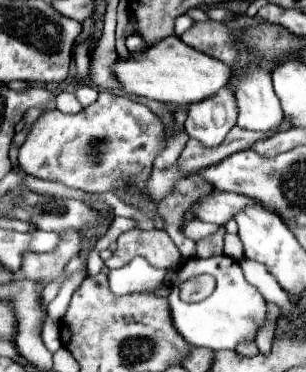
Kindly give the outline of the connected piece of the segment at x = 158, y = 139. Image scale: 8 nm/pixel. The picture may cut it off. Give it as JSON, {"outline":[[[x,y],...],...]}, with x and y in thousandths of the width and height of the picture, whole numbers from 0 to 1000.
{"outline":[[[333,245],[320,255],[320,272],[301,277],[294,288],[275,288],[261,304],[203,304],[190,293],[144,304],[111,336],[105,352],[92,358],[78,390],[65,395],[59,411],[59,444],[111,476],[157,481],[157,487],[190,487],[222,503],[281,513],[281,519],[392,519],[412,513],[412,546],[451,556],[451,562],[484,562],[503,573],[510,610],[529,610],[529,589],[516,583],[513,548],[500,540],[484,546],[477,519],[458,519],[444,497],[471,492],[497,460],[497,433],[516,417],[516,406],[536,395],[536,341],[529,325],[471,282],[431,272],[425,261],[405,255],[373,255],[359,245]]]}

